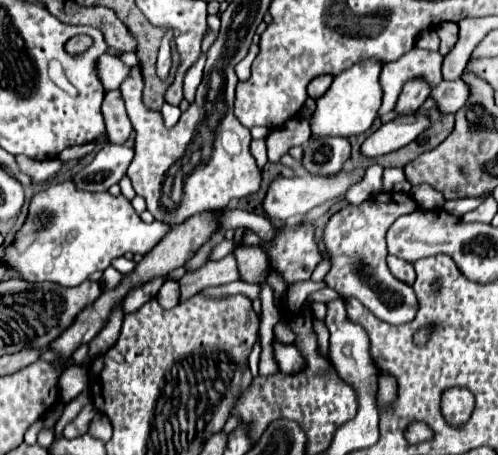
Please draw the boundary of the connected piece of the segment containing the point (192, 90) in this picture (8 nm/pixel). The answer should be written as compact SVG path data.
M202 54L200 62L196 62L196 66L192 66L192 70L188 70L186 78L184 78L184 98L192 104L194 102L194 94L196 94L196 88L200 86L202 82L202 68L204 68L204 62L206 62L206 56Z

